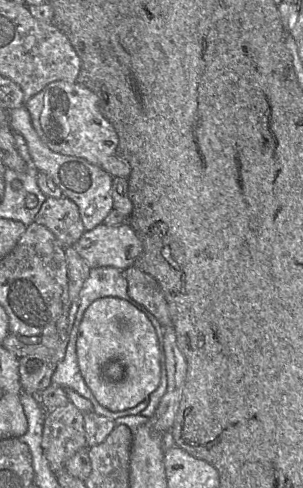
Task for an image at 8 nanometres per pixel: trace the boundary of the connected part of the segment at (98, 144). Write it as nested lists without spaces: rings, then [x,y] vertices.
[[[52,82],[25,102],[24,107],[30,113],[32,125],[38,136],[52,151],[83,158],[96,166],[101,166],[108,157],[117,155],[118,135],[116,130],[101,113],[96,94],[78,82]]]

